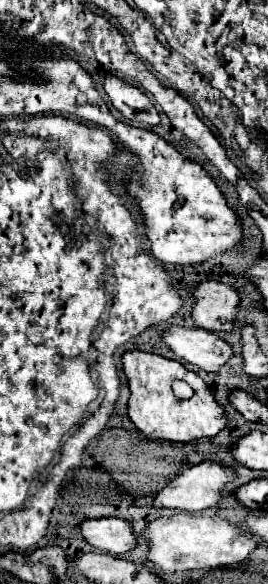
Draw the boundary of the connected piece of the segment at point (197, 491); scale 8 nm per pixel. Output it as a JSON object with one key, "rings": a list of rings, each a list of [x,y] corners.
{"rings":[[[202,461],[180,473],[160,493],[156,493],[152,505],[156,509],[168,507],[188,513],[208,509],[220,501],[220,489],[232,479],[232,469],[222,467],[216,461]]]}

